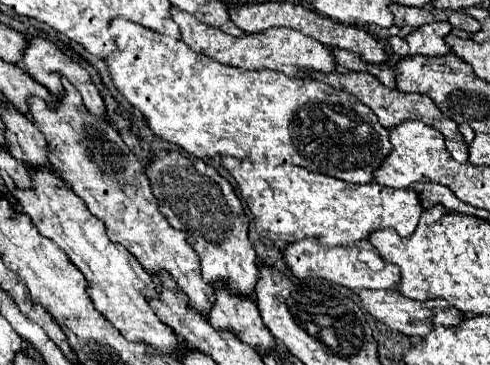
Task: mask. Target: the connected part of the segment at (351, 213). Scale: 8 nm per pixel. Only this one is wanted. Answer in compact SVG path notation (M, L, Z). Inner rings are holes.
M251 152L245 160L237 160L231 156L223 158L223 166L231 172L231 176L237 180L243 200L247 202L253 218L255 228L261 236L271 240L285 240L285 242L297 242L303 238L323 238L327 244L357 244L361 240L367 240L371 232L381 228L393 228L399 236L409 238L415 232L415 226L419 224L419 218L423 214L423 204L419 198L419 192L415 190L395 190L387 186L379 186L377 182L371 184L347 184L343 180L335 180L325 174L309 172L305 168L292 164L275 164L273 160L265 158L263 154Z

